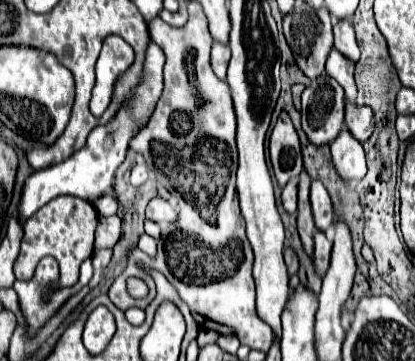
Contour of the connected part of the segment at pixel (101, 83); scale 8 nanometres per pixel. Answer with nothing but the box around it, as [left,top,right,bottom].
[90,35,134,117]

